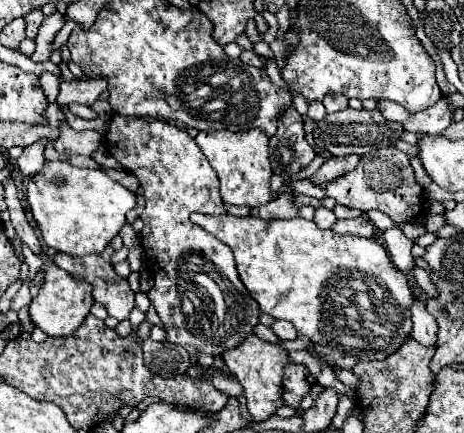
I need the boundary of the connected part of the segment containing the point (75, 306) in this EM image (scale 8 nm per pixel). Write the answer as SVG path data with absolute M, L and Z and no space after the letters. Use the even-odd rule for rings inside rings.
M47 264L45 272L47 272L45 284L41 286L39 294L31 300L29 314L35 322L35 326L41 328L45 334L49 334L49 336L69 336L81 326L81 322L85 320L85 316L89 314L89 310L95 302L93 296L91 296L91 286L89 286L89 282L75 280L71 274L67 274L65 270L53 266L53 264Z

